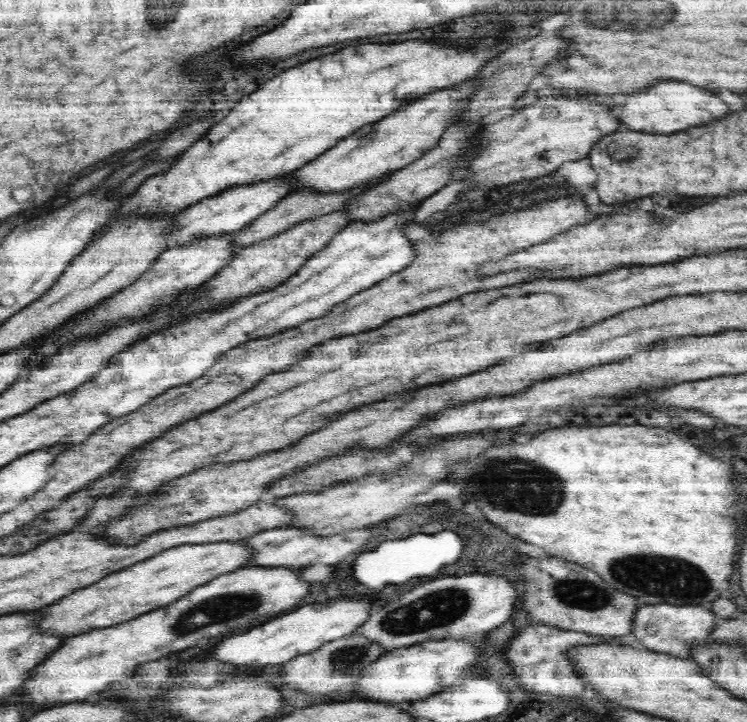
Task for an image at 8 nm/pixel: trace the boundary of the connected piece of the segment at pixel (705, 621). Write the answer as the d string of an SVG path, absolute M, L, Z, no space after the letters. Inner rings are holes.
M647 603L640 606L634 612L631 620L631 628L636 642L645 649L661 651L662 654L677 655L680 659L692 661L687 646L690 643L703 643L712 641L710 638L711 628L714 627L716 615L712 610L706 610L704 606L690 606L686 604L672 603Z

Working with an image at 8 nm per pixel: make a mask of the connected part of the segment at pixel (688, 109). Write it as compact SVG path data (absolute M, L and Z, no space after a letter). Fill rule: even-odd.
M662 82L662 86L650 86L650 90L638 90L634 94L628 94L622 108L624 110L620 118L622 122L626 122L628 130L646 130L650 134L672 134L692 126L708 124L730 112L730 108L714 94L700 90L688 82Z

